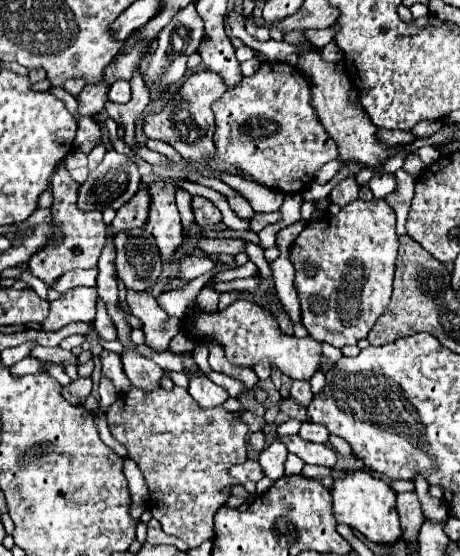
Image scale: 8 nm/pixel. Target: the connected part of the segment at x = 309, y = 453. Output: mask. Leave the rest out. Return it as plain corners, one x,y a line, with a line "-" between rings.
289,435
289,437
283,437
279,441
283,441
287,445
289,453
297,455
307,465
321,465
321,467
331,467
333,469
335,463
337,463
337,457
339,457
331,447
301,441
301,437
297,437
297,435

